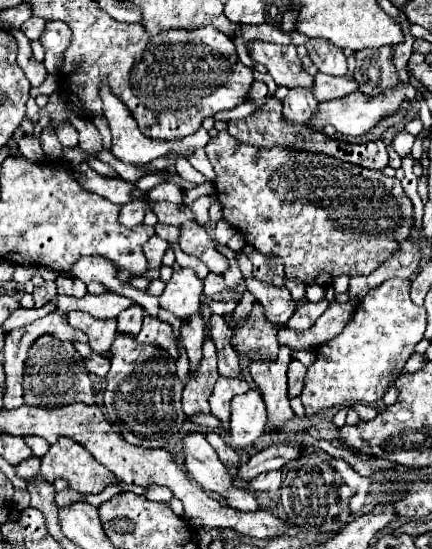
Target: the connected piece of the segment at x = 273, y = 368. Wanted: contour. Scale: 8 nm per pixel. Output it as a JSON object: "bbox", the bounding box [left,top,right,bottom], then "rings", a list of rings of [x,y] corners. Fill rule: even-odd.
{"bbox":[250,347,292,433],"rings":[[[280,347],[278,359],[274,363],[266,361],[254,361],[250,363],[250,375],[258,391],[262,393],[266,407],[268,407],[268,433],[278,433],[292,417],[290,401],[288,401],[288,385],[286,385],[286,371],[290,365],[290,349]]]}

